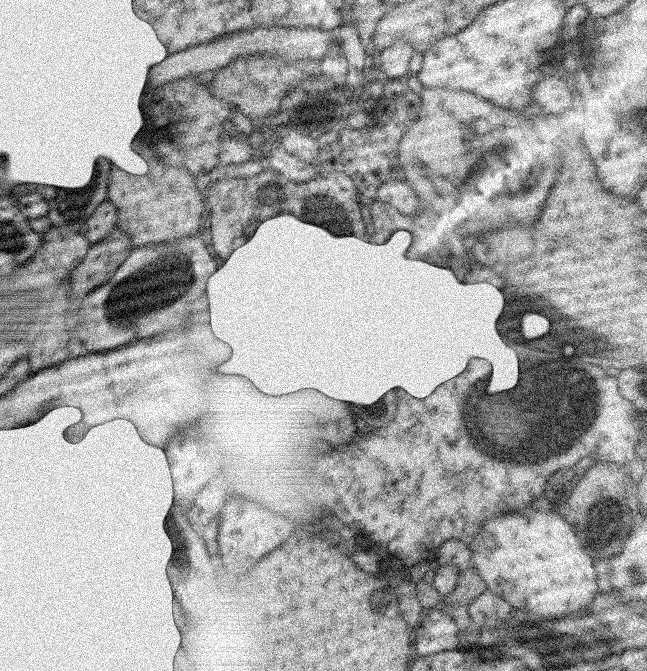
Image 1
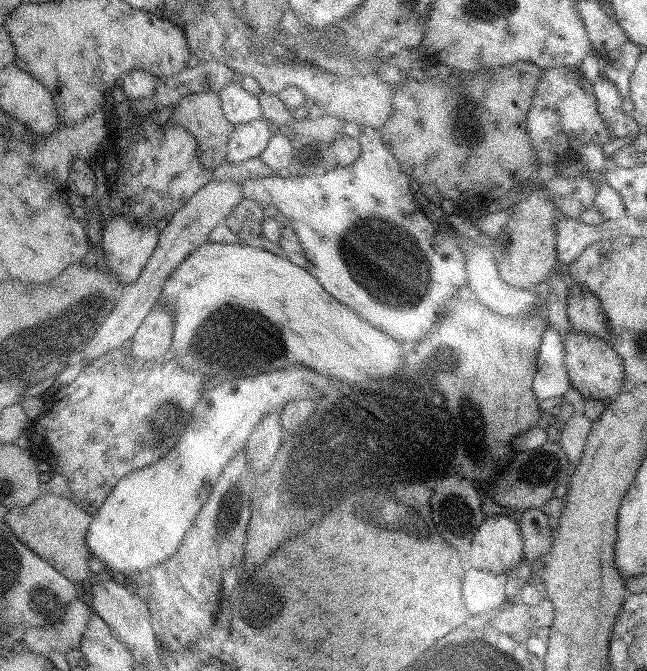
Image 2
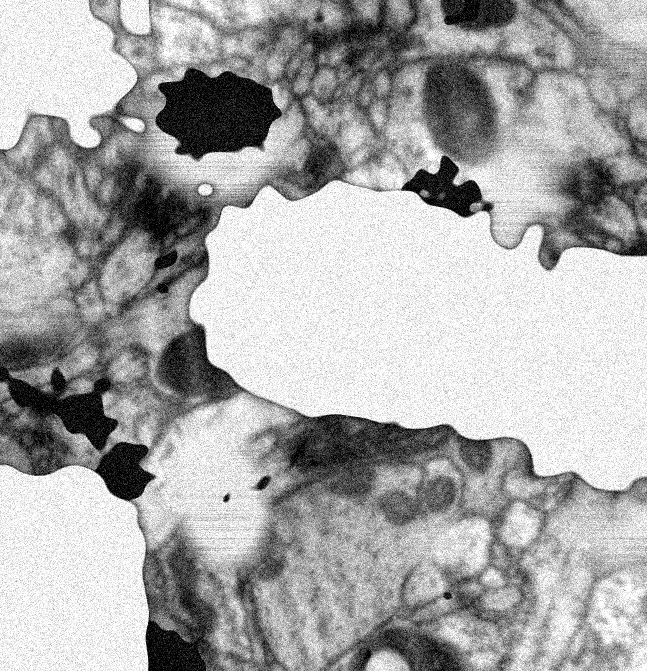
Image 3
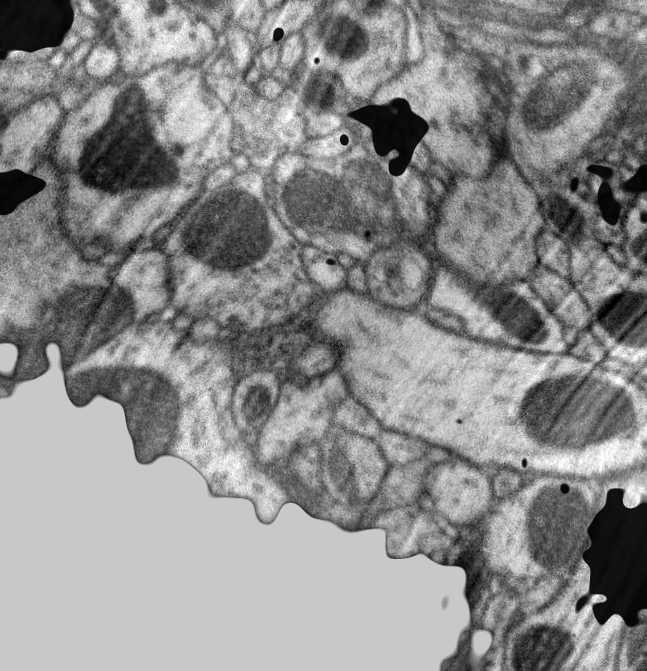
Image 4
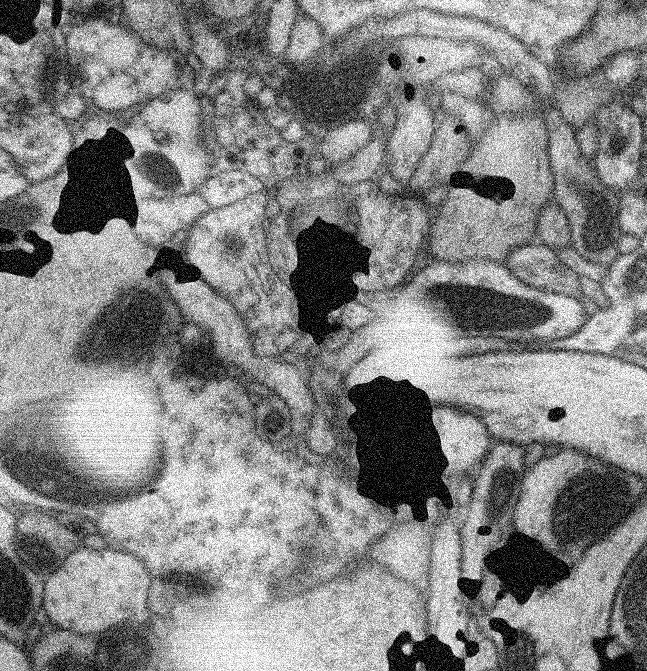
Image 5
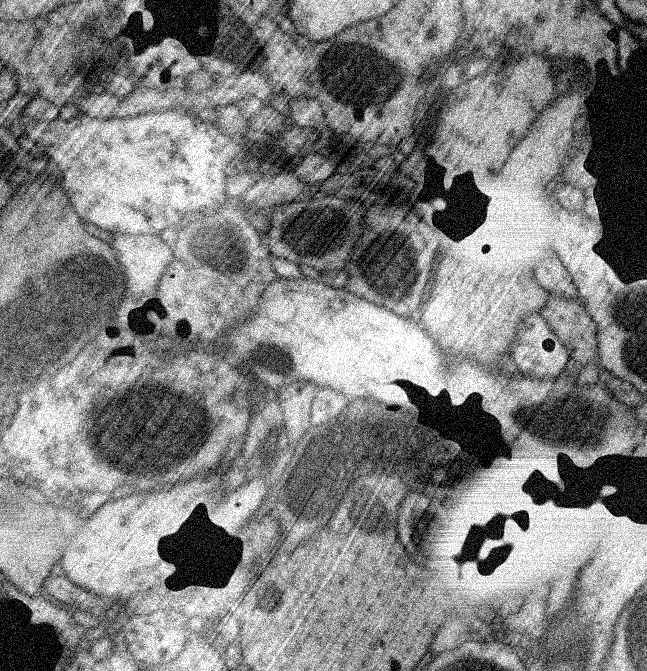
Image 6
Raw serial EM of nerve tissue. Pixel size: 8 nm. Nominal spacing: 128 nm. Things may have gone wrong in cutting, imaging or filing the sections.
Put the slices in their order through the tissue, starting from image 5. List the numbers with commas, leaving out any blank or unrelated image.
5, 1, 4, 6, 2, 3

